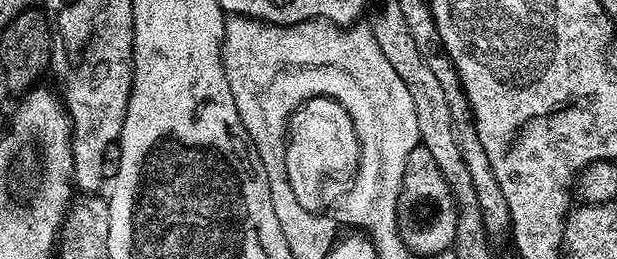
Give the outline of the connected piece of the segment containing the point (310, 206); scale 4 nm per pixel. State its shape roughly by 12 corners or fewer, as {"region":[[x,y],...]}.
{"region":[[304,97],[284,117],[283,173],[311,216],[348,223],[363,180],[349,102]]}

